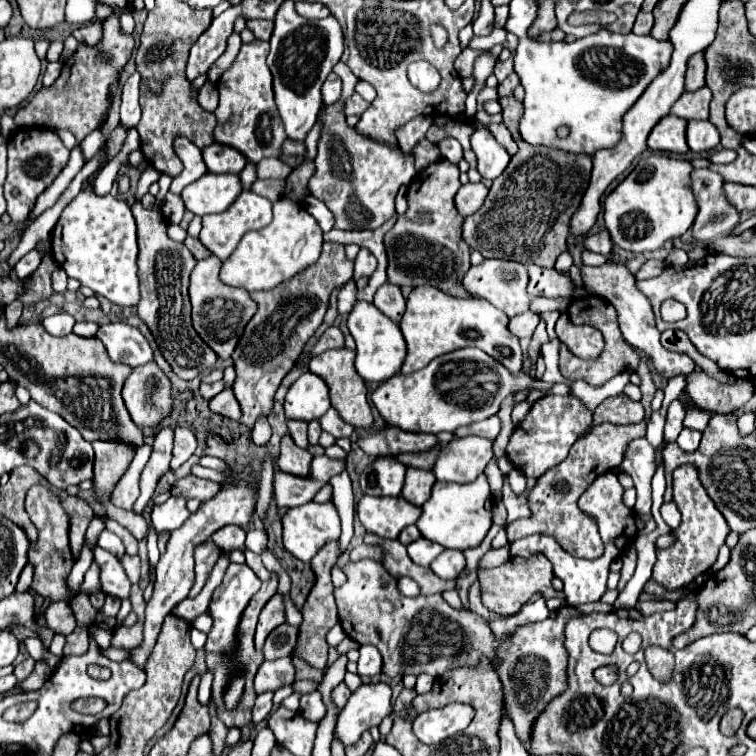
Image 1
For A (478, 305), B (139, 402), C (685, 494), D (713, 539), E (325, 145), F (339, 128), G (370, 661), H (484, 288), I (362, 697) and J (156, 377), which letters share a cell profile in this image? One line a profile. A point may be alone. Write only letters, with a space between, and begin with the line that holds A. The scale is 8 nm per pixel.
A
B J
C D
E F
G
H
I

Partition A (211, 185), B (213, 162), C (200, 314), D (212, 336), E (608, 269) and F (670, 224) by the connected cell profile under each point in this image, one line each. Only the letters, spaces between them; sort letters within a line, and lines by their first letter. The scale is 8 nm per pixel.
A
B
C D
E
F

